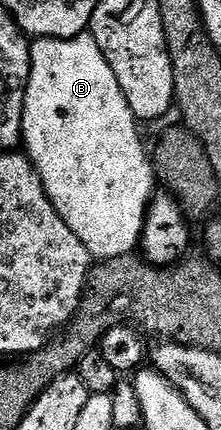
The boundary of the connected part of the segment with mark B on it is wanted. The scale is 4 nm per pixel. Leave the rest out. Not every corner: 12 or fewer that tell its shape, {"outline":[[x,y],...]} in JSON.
{"outline":[[90,32],[31,42],[21,142],[92,259],[157,179]]}

